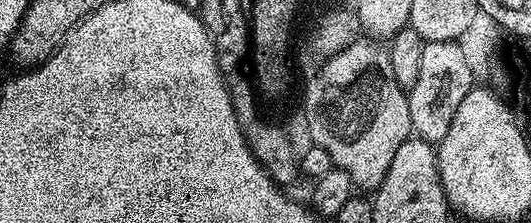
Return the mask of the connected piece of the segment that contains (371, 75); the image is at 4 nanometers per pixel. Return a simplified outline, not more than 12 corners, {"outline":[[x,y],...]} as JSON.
{"outline":[[381,41],[310,82],[309,141],[355,187],[382,183],[413,128]]}

